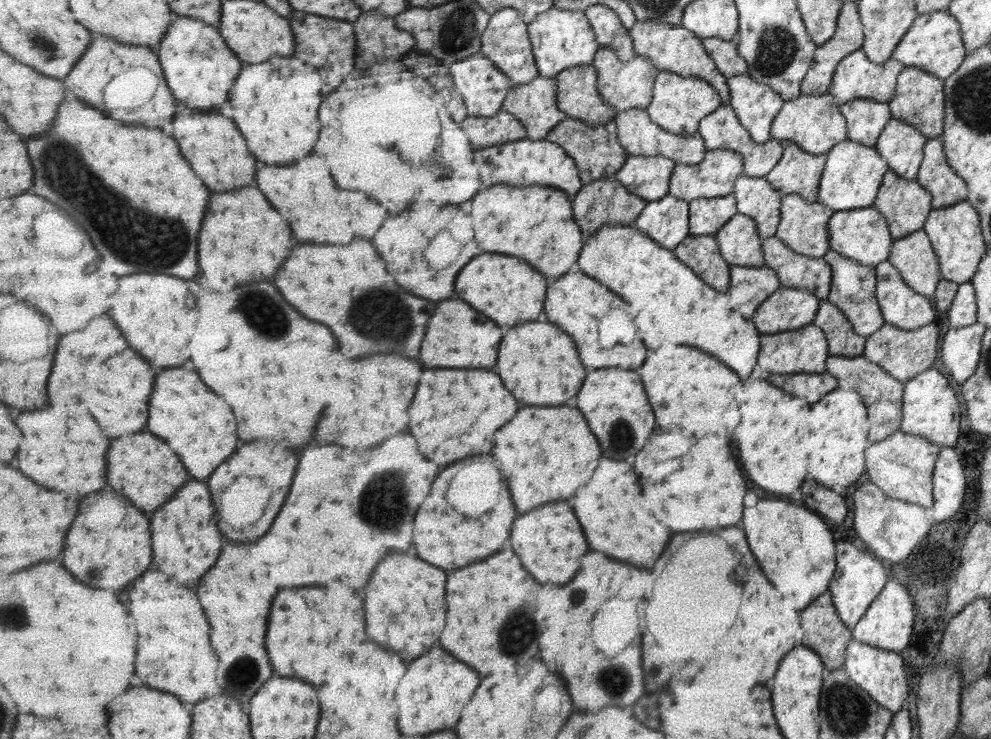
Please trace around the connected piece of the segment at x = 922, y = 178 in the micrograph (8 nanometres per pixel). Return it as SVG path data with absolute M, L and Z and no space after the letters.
M938 135L923 144L922 159L915 178L921 187L929 191L931 209L963 202L967 194L963 179L947 165L941 142L942 136Z

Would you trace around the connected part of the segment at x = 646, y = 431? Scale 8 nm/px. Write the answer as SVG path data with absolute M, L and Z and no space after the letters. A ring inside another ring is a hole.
M607 368L591 372L587 376L587 384L583 384L577 396L577 406L583 408L591 430L595 432L595 436L599 436L599 444L603 444L603 454L609 456L611 446L611 458L615 460L637 456L637 452L647 444L655 430L655 414L649 404L643 380L633 370Z

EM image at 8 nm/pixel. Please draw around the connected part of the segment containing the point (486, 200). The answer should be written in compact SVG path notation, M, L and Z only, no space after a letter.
M503 184L493 185L473 200L473 220L475 230L481 236L479 246L483 250L491 252L509 252L509 256L525 258L533 268L539 268L539 272L547 276L563 276L569 272L569 268L579 260L579 254L583 250L583 231L575 220L573 199L567 192L547 185L531 185L530 187L517 187Z

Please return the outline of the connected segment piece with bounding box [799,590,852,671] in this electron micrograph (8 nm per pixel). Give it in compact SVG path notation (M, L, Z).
M822 592L800 613L803 636L799 644L817 653L825 671L839 668L845 660L845 648L852 638L850 629L836 615L831 593Z

